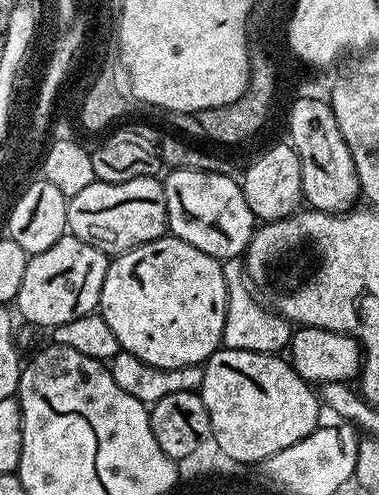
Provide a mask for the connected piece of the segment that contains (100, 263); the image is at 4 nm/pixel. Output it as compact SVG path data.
M69 233L60 236L56 241L56 245L52 245L48 249L27 258L24 281L20 281L20 293L16 300L16 311L18 307L19 313L28 322L35 323L38 327L47 327L47 329L64 325L76 317L95 314L100 301L102 286L104 285L107 262L106 252L80 241Z

